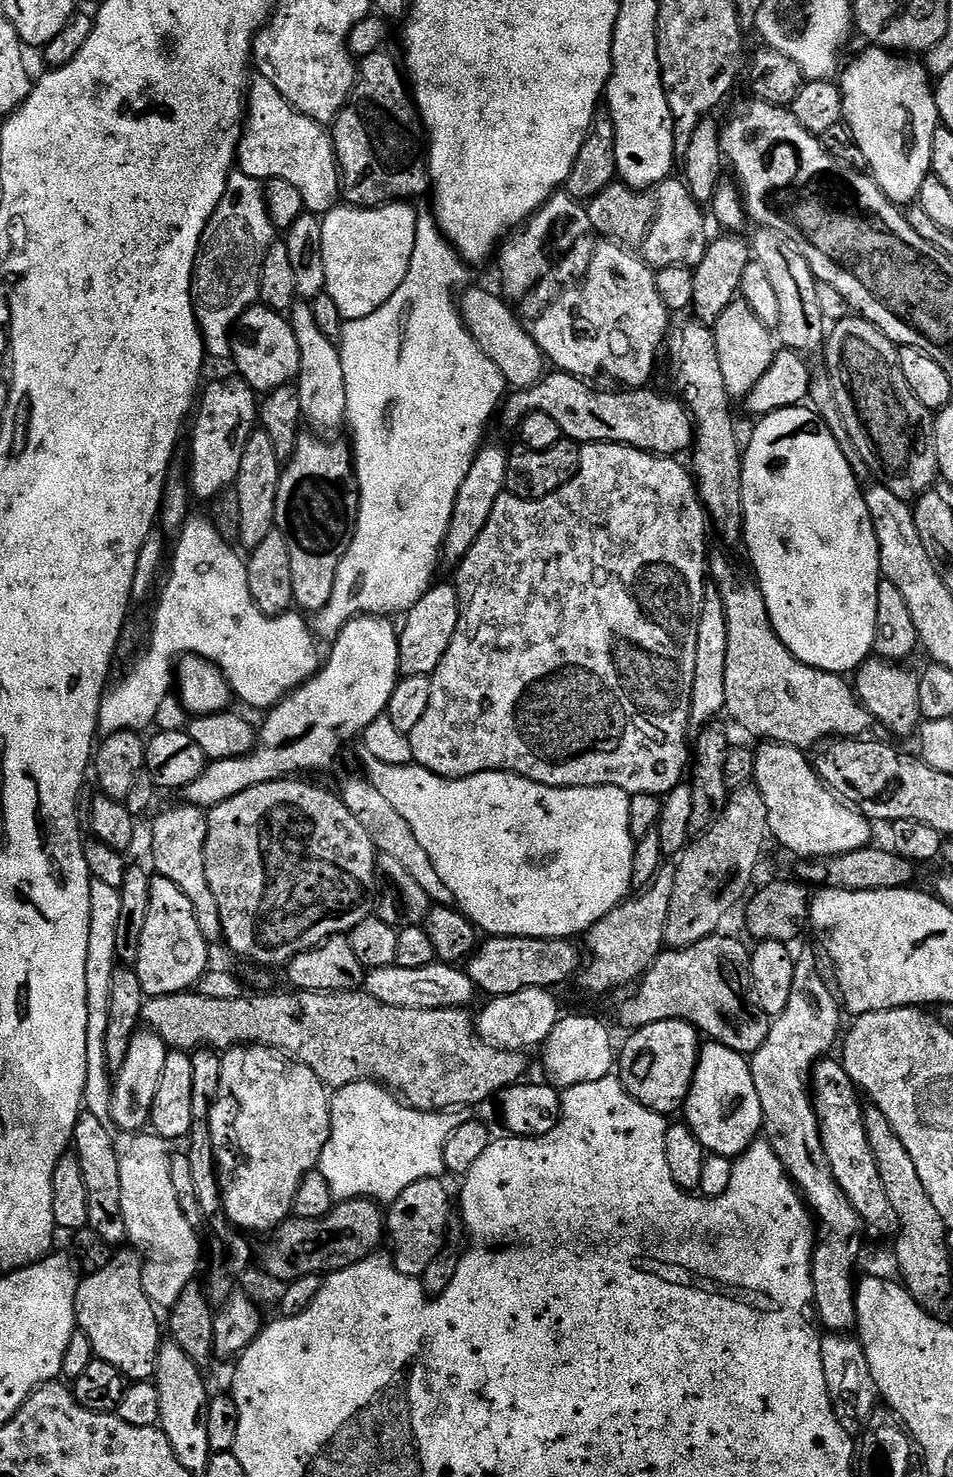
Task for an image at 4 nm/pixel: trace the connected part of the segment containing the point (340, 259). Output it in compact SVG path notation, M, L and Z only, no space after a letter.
M392 201L389 204L376 205L375 208L359 206L337 206L325 213L321 219L323 258L322 288L331 298L343 321L369 317L380 309L394 291L398 290L409 272L410 258L417 244L417 218L419 213L407 201Z

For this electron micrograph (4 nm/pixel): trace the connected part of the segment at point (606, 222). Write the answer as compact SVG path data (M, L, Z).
M669 178L652 188L637 190L623 182L613 182L586 204L588 223L608 238L613 232L621 245L635 250L640 259L653 269L666 266L695 266L702 262L710 243L704 229L701 205L680 178Z

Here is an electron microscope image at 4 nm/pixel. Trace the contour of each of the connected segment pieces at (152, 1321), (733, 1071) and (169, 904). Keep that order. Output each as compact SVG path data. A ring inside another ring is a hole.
M135 1250L117 1251L102 1270L85 1275L76 1289L76 1323L79 1331L90 1338L95 1359L104 1360L117 1369L121 1377L132 1382L148 1382L156 1375L156 1360L162 1343L157 1309L143 1290L141 1255Z
M715 1042L705 1043L700 1049L692 1085L688 1087L682 1116L705 1153L713 1156L739 1158L757 1143L759 1136L756 1135L765 1127L764 1111L762 1098L758 1098L758 1086L754 1086L752 1066L745 1053Z
M159 874L153 875L153 877L154 878L152 880L152 885L150 885L149 888L148 888L148 913L145 914L145 916L144 916L144 925L142 925L141 928L140 928L140 945L138 945L137 948L136 948L136 961L134 961L134 967L135 967L136 973L138 974L138 982L142 982L142 990L144 991L145 997L148 997L148 998L151 998L151 997L154 997L154 996L173 996L174 994L178 994L179 992L186 992L186 991L195 989L197 987L197 985L199 985L200 981L204 979L206 973L209 971L209 968L210 968L210 965L208 965L208 951L210 951L210 945L209 945L208 940L202 934L202 930L198 926L198 922L196 921L196 917L191 915L191 914L188 914L188 913L191 913L192 904L186 898L186 894L182 894L182 890L178 890L178 886L174 882L172 882L170 880L170 878L166 878L165 876L161 876ZM168 912L185 912L185 914L188 914L188 915L185 915L186 918L184 920L184 928L180 924L176 924L172 928L172 932L176 936L182 935L183 932L184 932L184 940L168 940Z

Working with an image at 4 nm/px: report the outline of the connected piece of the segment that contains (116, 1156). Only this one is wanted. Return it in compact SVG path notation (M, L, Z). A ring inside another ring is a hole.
M87 1110L81 1111L72 1135L74 1151L80 1160L82 1174L88 1191L87 1227L101 1236L110 1246L125 1243L127 1228L119 1205L119 1162L121 1153L112 1141L113 1129L105 1121L94 1118Z

